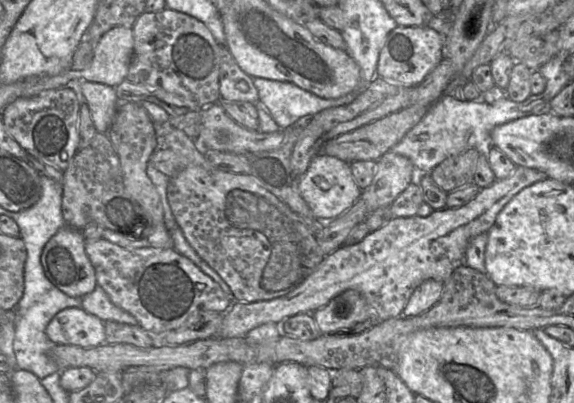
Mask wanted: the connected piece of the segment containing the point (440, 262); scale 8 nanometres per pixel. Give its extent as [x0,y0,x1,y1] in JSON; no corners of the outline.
[213,166,547,338]

